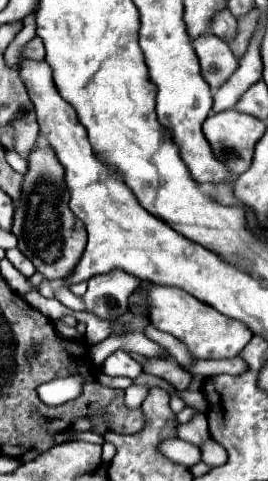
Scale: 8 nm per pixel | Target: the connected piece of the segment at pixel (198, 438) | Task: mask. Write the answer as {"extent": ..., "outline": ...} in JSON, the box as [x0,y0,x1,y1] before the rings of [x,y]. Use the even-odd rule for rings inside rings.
{"extent":[177,413,211,445],"outline":[[[197,413],[189,423],[179,425],[177,433],[183,441],[189,441],[193,445],[201,445],[205,443],[205,439],[211,439],[209,429],[207,429],[207,417],[203,413]]]}

